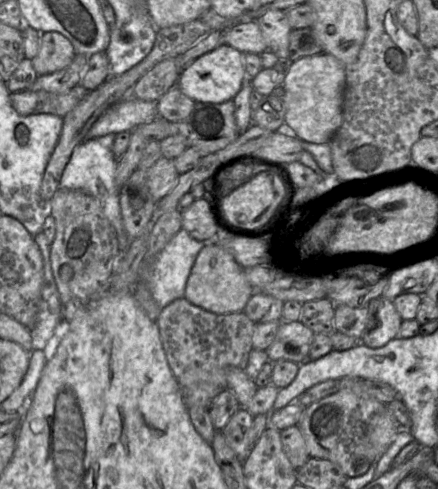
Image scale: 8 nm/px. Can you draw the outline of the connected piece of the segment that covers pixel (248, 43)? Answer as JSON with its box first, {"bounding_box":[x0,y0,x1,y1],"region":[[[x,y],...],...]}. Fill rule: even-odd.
{"bounding_box":[224,21,267,54],"region":[[[257,21],[242,22],[224,30],[224,44],[240,52],[261,54],[267,44]]]}

